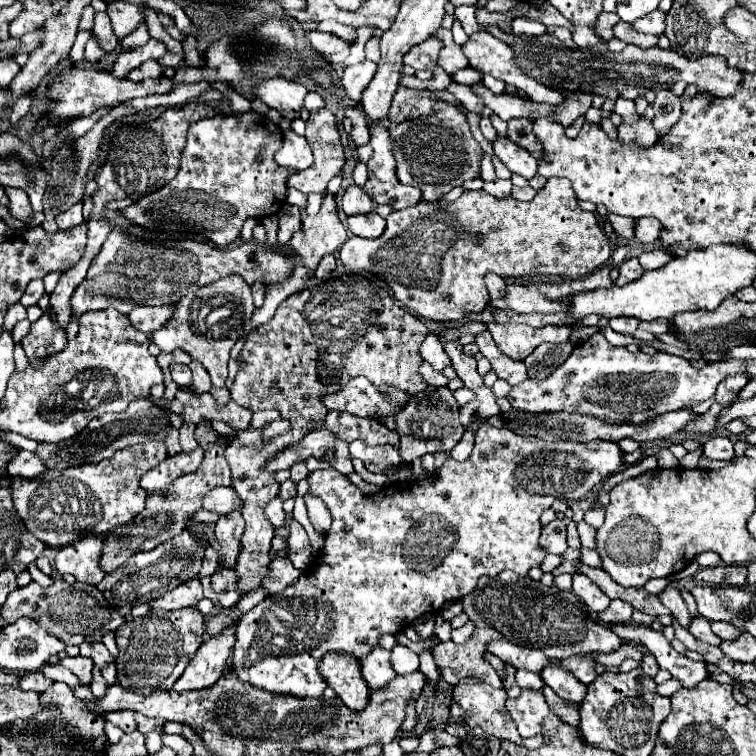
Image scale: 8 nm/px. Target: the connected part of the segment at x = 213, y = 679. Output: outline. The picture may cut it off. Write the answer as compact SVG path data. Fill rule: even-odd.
M225 629L221 635L205 639L205 643L199 647L195 657L187 665L185 673L177 679L171 691L183 693L215 685L229 663L233 643L235 643L235 629Z

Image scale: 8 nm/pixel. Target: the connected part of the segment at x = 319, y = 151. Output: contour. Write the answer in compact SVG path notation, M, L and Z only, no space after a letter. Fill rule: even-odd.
M319 109L319 111L313 111L309 121L307 121L307 131L305 131L305 139L309 141L311 149L313 149L313 155L315 155L315 163L305 169L305 171L299 171L297 175L291 175L287 179L287 187L293 187L301 193L325 193L327 189L327 183L341 173L343 165L345 165L345 153L343 153L343 145L341 145L341 137L339 137L339 127L337 127L337 119L335 115L329 111L329 109Z

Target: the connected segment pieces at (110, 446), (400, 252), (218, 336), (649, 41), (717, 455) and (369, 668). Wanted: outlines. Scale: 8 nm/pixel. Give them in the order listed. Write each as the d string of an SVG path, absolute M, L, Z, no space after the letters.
M135 399L125 411L121 413L105 413L95 417L87 429L77 433L75 437L61 441L61 443L41 443L37 455L43 459L47 469L67 469L85 463L99 463L111 457L115 451L135 443L147 443L151 439L165 441L167 433L171 431L171 421L167 417L167 409L157 405L153 399Z
M551 177L545 187L537 191L531 201L517 201L513 197L497 199L487 191L465 191L451 203L425 203L393 211L387 217L387 229L377 239L349 237L339 249L339 261L347 273L373 271L381 275L393 289L393 297L405 305L407 311L435 321L459 321L469 313L479 313L489 303L489 293L483 275L493 271L501 277L535 277L561 275L563 279L577 279L601 269L611 257L611 243L595 213L583 211L571 189L571 181Z
M227 275L207 287L189 291L175 307L173 317L165 327L153 333L153 343L161 351L173 351L175 347L187 351L195 361L203 363L209 371L213 387L225 387L229 351L235 341L243 335L245 323L251 319L255 305L251 297L251 287L241 275Z
M619 21L619 23L613 27L613 31L615 31L615 37L617 37L617 39L621 39L621 41L625 41L625 43L639 45L639 47L643 47L643 49L653 47L653 45L657 45L657 41L659 41L659 37L655 37L655 35L645 35L645 33L635 31L633 25L627 23L627 21Z
M711 437L705 443L703 457L711 459L711 461L731 461L735 457L731 439L729 437Z
M375 645L375 649L371 649L371 653L367 657L359 659L361 665L361 673L365 677L365 681L369 683L371 689L379 689L385 687L389 679L393 679L397 673L393 671L391 663L389 663L389 651Z

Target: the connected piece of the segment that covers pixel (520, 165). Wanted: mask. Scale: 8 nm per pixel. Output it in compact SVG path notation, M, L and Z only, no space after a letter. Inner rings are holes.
M497 135L493 141L493 151L507 165L507 169L511 169L513 173L523 175L525 179L531 179L537 173L535 157L531 153L527 153L527 149L513 145L511 139Z

